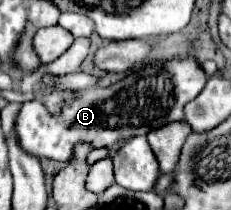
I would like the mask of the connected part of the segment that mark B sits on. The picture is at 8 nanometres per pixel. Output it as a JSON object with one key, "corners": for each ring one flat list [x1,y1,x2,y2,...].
{"corners":[[196,57,154,61,130,73,122,81,102,89,82,89,64,101,60,113,50,113,42,101,28,101,22,105,16,131,24,151,36,157,48,157,68,163,74,155,76,143,86,143,92,149,112,147,136,135,148,135,156,127,174,121,184,121,184,105,192,101,206,85,206,73]]}

